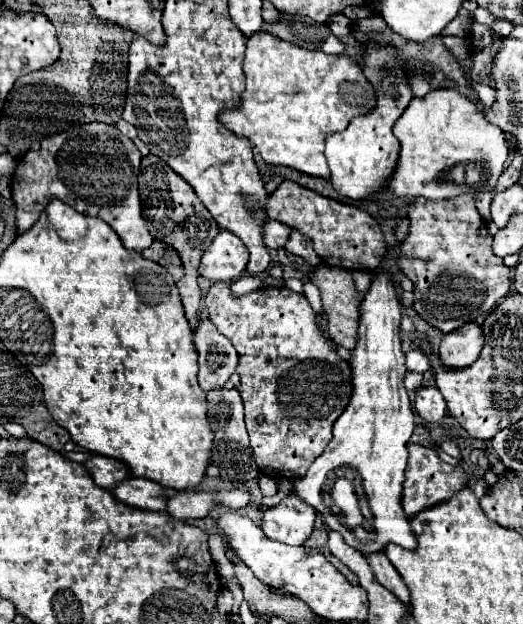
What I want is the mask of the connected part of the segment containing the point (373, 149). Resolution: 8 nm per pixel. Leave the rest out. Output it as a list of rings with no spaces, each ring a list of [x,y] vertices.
[[[356,42],[356,48],[360,50],[360,56],[352,56],[364,70],[366,80],[372,84],[376,92],[376,106],[370,114],[356,116],[342,132],[332,132],[326,140],[326,160],[330,166],[330,182],[332,186],[352,198],[370,198],[374,190],[380,190],[388,178],[392,176],[392,170],[398,160],[398,140],[392,134],[394,122],[402,116],[406,106],[410,104],[412,88],[408,86],[408,72],[404,70],[404,62],[400,62],[396,48],[384,48],[380,42]]]

